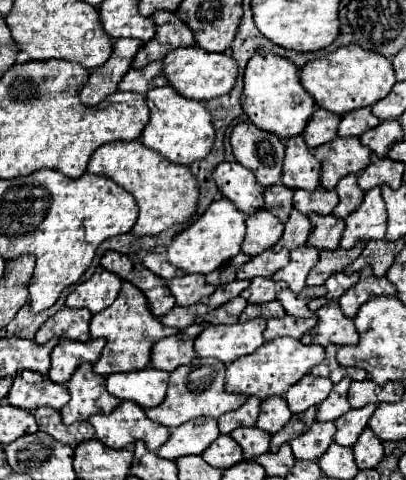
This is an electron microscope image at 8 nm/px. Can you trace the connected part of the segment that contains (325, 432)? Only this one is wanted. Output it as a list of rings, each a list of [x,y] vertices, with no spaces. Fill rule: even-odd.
[[[315,421],[311,429],[307,429],[305,433],[301,433],[291,441],[295,459],[309,459],[309,461],[319,459],[327,451],[327,447],[333,443],[333,437],[335,437],[335,423]]]

